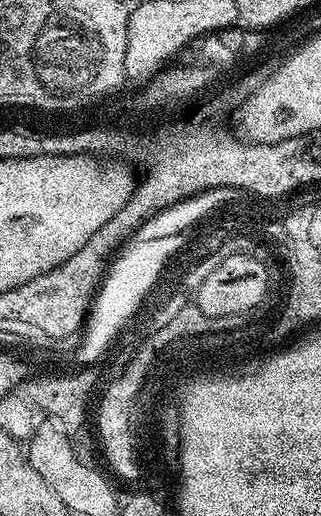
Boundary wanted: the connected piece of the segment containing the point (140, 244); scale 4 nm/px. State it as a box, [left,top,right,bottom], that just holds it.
[77,196,197,364]

